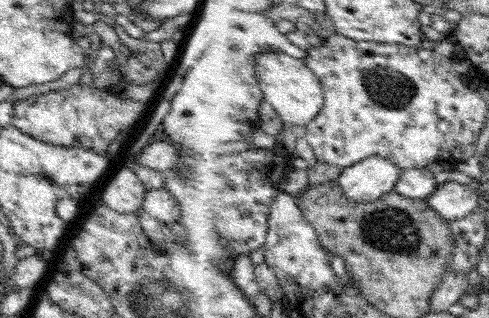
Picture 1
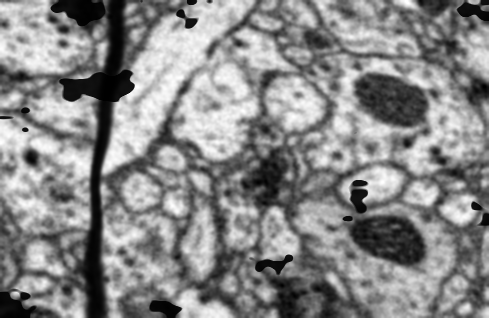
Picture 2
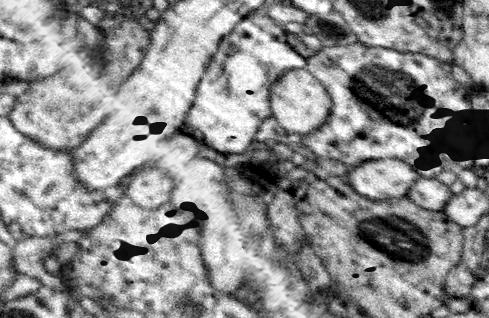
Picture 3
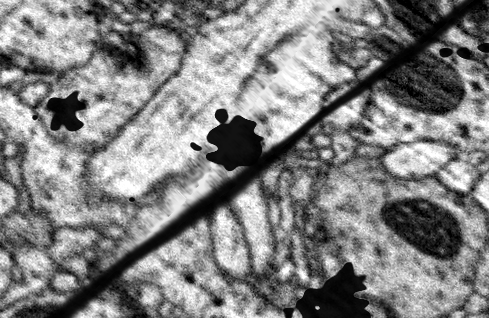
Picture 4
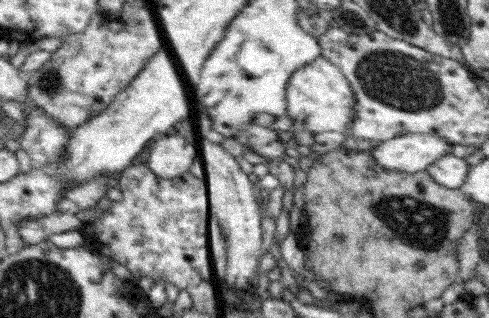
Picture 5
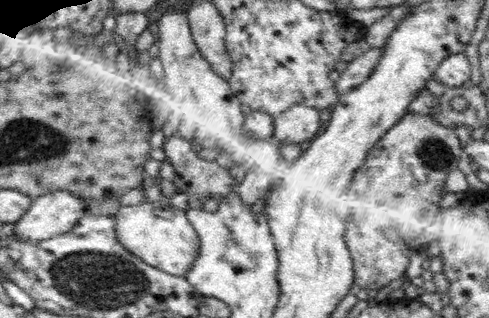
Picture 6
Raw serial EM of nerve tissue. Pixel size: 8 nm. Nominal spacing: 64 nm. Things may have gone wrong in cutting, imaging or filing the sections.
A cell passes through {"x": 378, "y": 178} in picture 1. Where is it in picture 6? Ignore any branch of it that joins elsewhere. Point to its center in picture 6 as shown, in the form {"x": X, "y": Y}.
{"x": 49, "y": 215}

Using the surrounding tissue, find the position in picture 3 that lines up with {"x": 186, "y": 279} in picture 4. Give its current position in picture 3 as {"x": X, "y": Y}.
{"x": 173, "y": 303}

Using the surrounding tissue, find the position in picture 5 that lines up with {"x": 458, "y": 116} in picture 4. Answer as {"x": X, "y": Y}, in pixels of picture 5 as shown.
{"x": 437, "y": 114}

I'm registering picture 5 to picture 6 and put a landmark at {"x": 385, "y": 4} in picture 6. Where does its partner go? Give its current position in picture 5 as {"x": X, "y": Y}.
{"x": 54, "y": 243}

